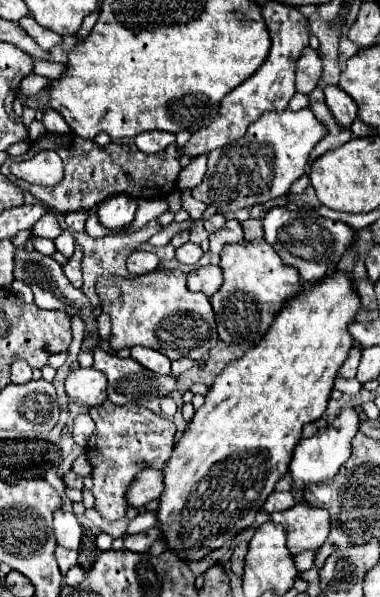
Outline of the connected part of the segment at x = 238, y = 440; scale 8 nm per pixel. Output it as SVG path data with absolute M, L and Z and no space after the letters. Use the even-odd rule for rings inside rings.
M335 272L321 284L301 290L291 298L275 316L263 340L239 360L227 364L215 378L205 394L205 404L187 424L187 430L163 468L165 488L157 508L159 530L167 548L177 552L183 562L189 564L205 558L209 552L227 546L239 532L253 526L257 512L289 470L293 450L301 440L303 424L319 420L327 408L333 380L353 346L347 326L355 320L359 308L361 300L357 292L353 292L353 284L345 280L345 274Z

